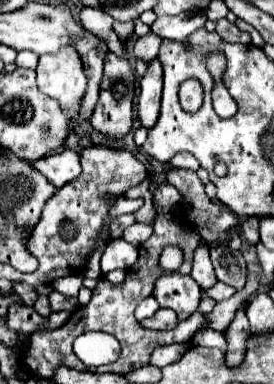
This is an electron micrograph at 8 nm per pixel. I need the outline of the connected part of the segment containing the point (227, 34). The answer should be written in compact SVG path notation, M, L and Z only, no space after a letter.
M217 20L217 34L225 42L239 42L239 44L251 44L251 36L243 30L239 30L235 24L229 20Z

